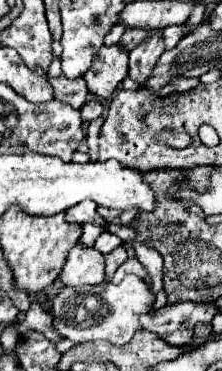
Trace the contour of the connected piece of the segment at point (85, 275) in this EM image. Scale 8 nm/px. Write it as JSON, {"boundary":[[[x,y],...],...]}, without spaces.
{"boundary":[[[78,242],[68,252],[68,258],[60,270],[60,280],[64,286],[100,284],[104,282],[104,270],[104,256],[98,250],[86,248]]]}

